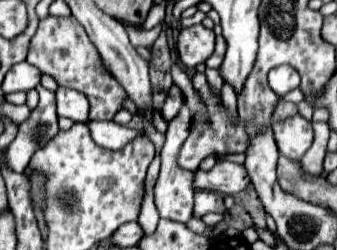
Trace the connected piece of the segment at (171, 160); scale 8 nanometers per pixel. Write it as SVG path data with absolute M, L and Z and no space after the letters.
M183 103L183 109L179 111L179 115L169 121L169 129L165 135L167 139L165 139L165 145L161 149L161 173L159 173L159 179L155 185L155 205L157 205L159 217L179 221L179 223L187 223L191 219L193 193L195 193L195 189L191 189L191 181L195 181L195 177L193 177L195 173L187 171L187 169L179 169L179 163L177 163L179 149L189 135L189 121L191 121L191 111L189 111L187 103Z

